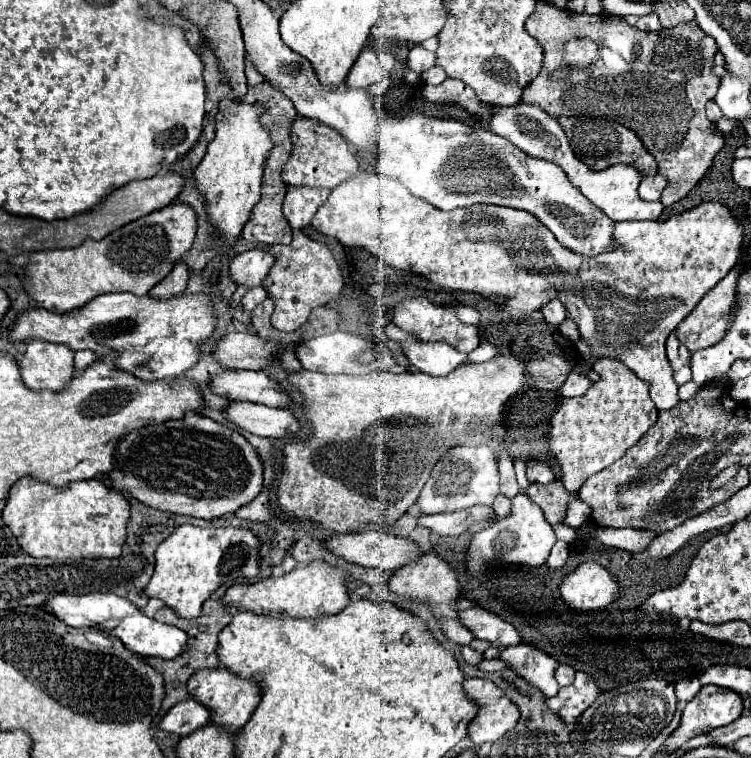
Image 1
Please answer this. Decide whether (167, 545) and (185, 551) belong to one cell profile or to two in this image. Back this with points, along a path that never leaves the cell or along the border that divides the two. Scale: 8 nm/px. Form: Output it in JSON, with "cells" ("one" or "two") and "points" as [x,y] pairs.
{"cells":"one","points":[[176,548]]}

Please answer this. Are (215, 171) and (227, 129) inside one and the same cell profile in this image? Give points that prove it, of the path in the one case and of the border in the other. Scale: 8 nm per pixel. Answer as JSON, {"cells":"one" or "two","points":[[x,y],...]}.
{"cells":"one","points":[[229,152]]}

